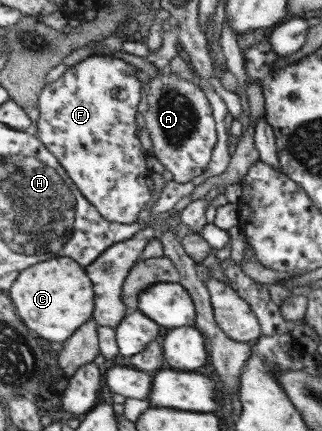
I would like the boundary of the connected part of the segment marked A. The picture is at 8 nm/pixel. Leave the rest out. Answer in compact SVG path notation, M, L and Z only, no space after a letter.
M166 70L159 72L160 75L150 79L146 85L142 122L151 136L156 158L172 173L174 180L191 184L194 178L207 170L212 161L217 146L215 118L211 104L198 84Z

